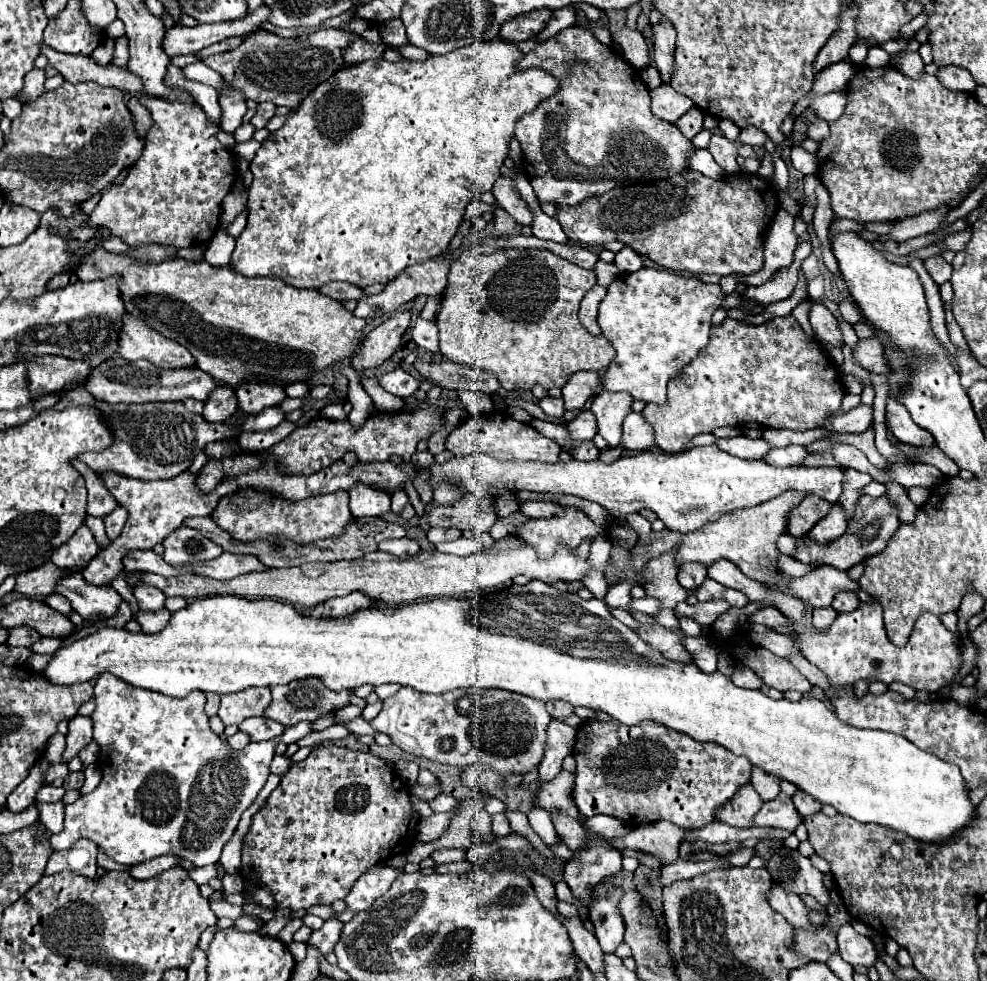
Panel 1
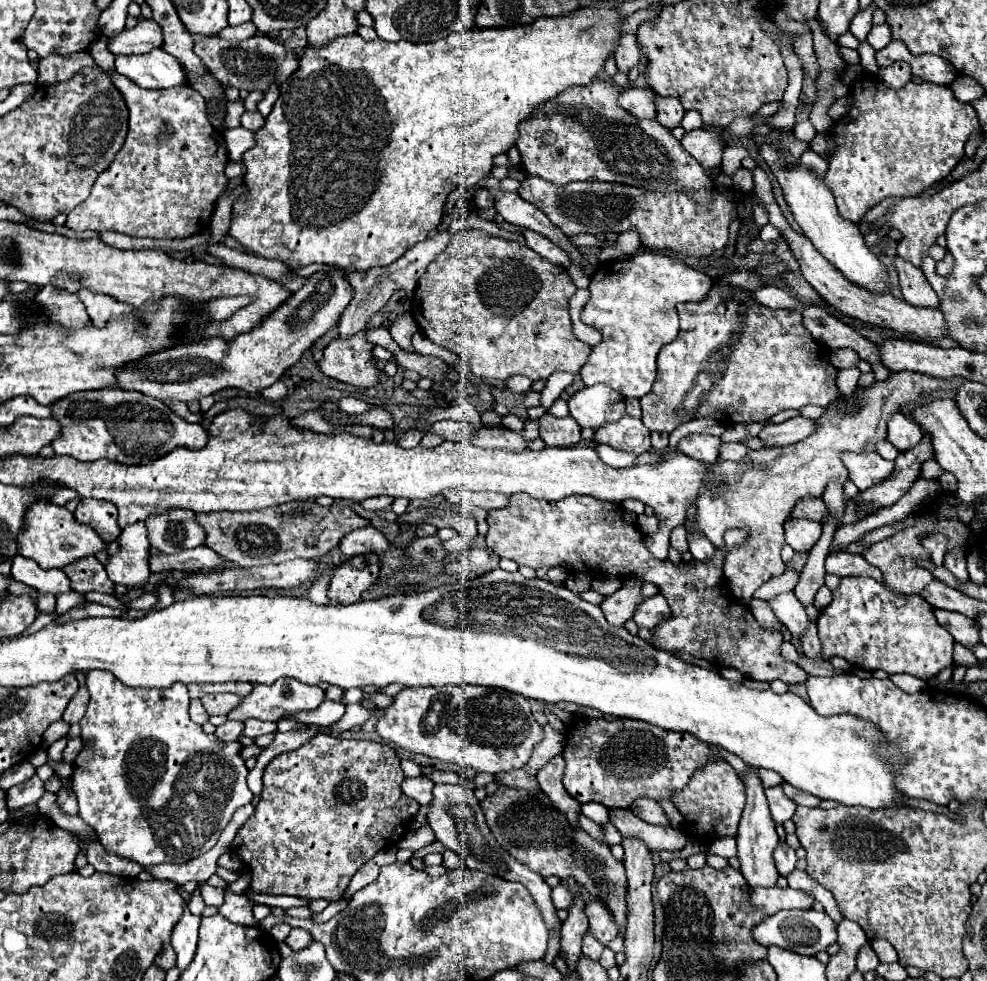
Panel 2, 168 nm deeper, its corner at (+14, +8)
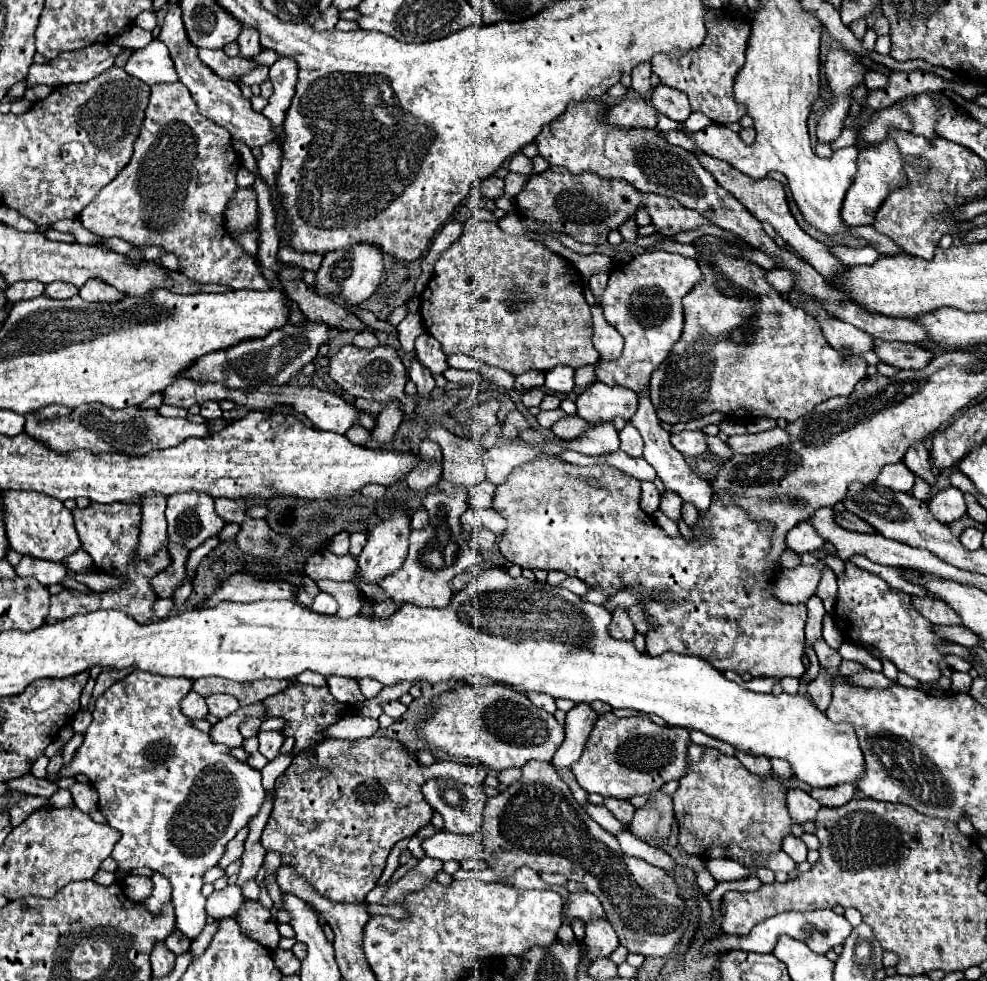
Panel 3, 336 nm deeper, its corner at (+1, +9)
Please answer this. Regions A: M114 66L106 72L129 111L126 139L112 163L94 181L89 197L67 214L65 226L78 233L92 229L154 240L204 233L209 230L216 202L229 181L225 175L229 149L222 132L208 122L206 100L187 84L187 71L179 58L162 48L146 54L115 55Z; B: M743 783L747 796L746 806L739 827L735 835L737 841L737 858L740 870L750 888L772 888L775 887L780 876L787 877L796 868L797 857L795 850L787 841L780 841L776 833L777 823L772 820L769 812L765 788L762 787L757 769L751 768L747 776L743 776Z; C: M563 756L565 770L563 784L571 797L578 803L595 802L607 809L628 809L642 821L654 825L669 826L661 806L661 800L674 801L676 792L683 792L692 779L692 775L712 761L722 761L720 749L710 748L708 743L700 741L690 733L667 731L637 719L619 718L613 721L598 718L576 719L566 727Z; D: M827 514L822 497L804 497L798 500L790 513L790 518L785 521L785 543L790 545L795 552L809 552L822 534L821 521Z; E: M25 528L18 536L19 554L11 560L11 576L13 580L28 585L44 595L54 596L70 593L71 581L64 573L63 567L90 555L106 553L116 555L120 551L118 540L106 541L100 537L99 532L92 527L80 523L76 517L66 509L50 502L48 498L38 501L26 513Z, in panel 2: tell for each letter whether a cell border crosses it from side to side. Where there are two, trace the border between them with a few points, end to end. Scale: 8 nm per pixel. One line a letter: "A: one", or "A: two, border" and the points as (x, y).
A: two, border (114, 68), (143, 88), (167, 88), (178, 84), (186, 84)
B: two, border (779, 840), (772, 854), (772, 863), (781, 875)
C: two, border (660, 802), (651, 798), (640, 797), (631, 807)
D: two, border (790, 518), (803, 517), (820, 522)
E: two, border (18, 554), (32, 558), (43, 568), (57, 567), (62, 569)

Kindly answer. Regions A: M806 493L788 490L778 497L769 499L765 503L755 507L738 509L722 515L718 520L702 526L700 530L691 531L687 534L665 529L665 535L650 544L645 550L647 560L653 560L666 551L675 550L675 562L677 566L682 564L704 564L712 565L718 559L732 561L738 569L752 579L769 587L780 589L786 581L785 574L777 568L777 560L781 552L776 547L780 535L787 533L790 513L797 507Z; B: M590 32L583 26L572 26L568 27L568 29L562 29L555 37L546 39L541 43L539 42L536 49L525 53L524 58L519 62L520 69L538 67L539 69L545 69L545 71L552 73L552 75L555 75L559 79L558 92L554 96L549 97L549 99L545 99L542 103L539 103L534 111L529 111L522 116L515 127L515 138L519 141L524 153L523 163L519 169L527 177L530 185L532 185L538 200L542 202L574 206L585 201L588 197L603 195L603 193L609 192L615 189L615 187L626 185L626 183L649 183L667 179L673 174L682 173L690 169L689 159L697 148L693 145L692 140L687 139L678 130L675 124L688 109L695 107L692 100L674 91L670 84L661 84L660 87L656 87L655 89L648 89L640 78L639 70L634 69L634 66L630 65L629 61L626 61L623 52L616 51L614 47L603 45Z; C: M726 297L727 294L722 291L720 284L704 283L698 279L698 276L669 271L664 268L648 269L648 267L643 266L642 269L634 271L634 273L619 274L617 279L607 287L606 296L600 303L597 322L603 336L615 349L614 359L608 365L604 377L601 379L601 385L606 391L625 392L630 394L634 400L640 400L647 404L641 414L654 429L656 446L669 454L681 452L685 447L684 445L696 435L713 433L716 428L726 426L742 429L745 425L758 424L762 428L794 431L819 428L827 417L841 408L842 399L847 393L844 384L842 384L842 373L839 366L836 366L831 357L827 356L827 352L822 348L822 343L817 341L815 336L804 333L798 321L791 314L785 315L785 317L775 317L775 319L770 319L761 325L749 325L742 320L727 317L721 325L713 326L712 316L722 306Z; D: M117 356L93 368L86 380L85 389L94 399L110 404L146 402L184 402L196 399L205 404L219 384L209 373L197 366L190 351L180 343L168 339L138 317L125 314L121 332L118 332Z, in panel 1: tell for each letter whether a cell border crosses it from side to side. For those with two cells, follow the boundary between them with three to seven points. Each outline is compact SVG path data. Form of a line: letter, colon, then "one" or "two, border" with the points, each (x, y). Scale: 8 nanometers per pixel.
A: one
B: two, border (649, 89), (650, 111), (663, 120), (674, 124)
C: two, border (712, 325), (706, 344), (666, 385), (666, 399), (662, 403), (647, 404)
D: two, border (118, 355), (128, 360), (145, 358), (159, 368), (171, 369), (196, 366)

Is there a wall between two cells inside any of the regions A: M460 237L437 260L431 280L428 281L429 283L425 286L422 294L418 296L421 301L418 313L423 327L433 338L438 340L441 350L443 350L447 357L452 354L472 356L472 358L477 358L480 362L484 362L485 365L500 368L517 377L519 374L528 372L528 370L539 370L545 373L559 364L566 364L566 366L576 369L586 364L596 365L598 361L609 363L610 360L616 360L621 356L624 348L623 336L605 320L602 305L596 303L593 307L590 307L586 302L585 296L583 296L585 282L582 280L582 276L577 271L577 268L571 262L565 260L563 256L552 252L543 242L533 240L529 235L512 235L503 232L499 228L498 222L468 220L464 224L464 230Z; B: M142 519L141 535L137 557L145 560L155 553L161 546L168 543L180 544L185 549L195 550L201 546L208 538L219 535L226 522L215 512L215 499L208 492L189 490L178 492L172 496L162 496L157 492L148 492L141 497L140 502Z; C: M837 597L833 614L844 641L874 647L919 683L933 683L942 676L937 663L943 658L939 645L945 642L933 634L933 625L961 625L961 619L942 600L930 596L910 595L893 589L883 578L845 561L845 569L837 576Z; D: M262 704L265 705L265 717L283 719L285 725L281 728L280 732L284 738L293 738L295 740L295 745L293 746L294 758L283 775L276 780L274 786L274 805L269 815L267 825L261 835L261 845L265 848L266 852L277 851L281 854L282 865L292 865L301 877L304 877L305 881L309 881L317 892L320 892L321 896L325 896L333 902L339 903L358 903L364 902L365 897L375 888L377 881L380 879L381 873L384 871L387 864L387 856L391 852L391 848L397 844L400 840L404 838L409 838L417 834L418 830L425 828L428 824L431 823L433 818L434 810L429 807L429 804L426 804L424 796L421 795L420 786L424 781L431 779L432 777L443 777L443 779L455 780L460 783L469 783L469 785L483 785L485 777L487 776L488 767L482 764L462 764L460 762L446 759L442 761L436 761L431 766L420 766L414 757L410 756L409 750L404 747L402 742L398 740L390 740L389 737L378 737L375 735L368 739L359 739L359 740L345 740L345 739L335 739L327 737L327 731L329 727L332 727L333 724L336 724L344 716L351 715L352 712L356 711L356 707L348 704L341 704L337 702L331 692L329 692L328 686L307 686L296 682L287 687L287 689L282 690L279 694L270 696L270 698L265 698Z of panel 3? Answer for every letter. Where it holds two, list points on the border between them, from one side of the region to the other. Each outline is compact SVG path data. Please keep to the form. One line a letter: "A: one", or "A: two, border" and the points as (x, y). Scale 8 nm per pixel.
A: two, border (590, 307), (592, 323), (591, 342), (597, 353), (598, 360)
B: two, border (167, 497), (164, 513), (167, 523), (166, 534), (168, 542)
C: two, border (910, 595), (909, 603), (932, 625)
D: two, border (327, 738), (315, 749), (313, 757), (294, 755)

